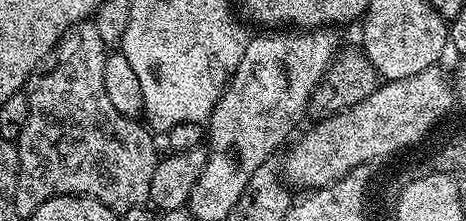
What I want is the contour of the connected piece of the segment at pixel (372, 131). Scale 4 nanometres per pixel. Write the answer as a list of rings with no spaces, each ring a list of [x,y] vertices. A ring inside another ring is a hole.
[[[433,65],[425,72],[417,72],[417,76],[409,76],[396,82],[384,81],[365,100],[361,100],[362,105],[355,107],[351,114],[343,114],[337,119],[329,117],[316,121],[315,127],[308,134],[300,133],[294,139],[295,147],[288,152],[287,159],[281,162],[281,174],[288,187],[296,191],[303,190],[299,192],[322,190],[332,182],[341,180],[350,170],[356,168],[357,164],[363,163],[365,158],[373,161],[376,154],[383,155],[383,151],[406,143],[415,146],[423,131],[427,130],[427,126],[430,126],[447,106],[448,92],[442,80],[443,73],[438,65]]]

